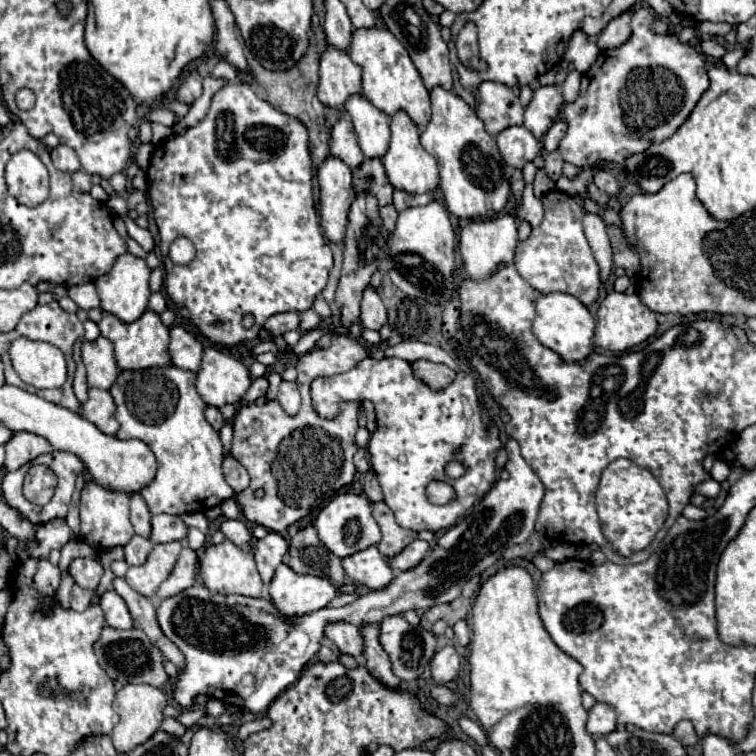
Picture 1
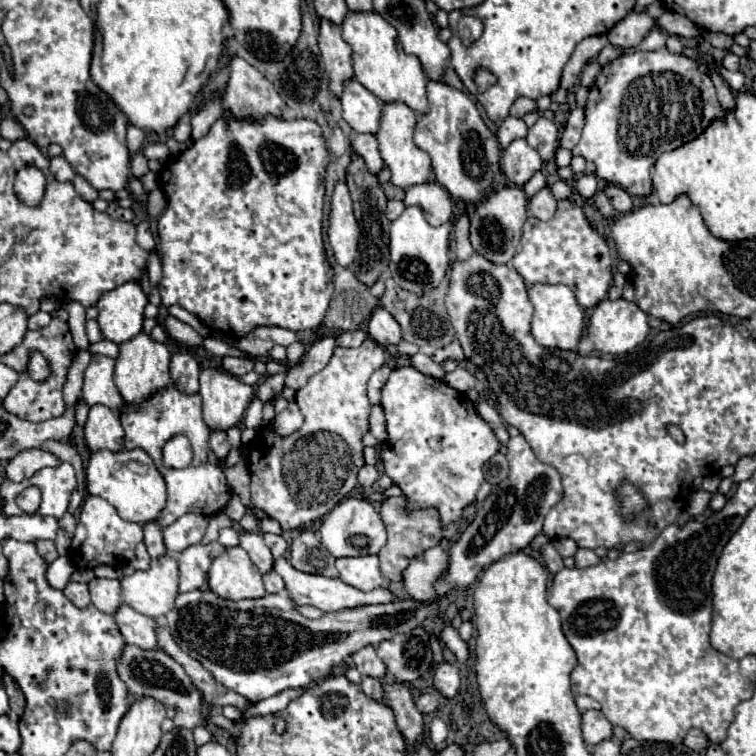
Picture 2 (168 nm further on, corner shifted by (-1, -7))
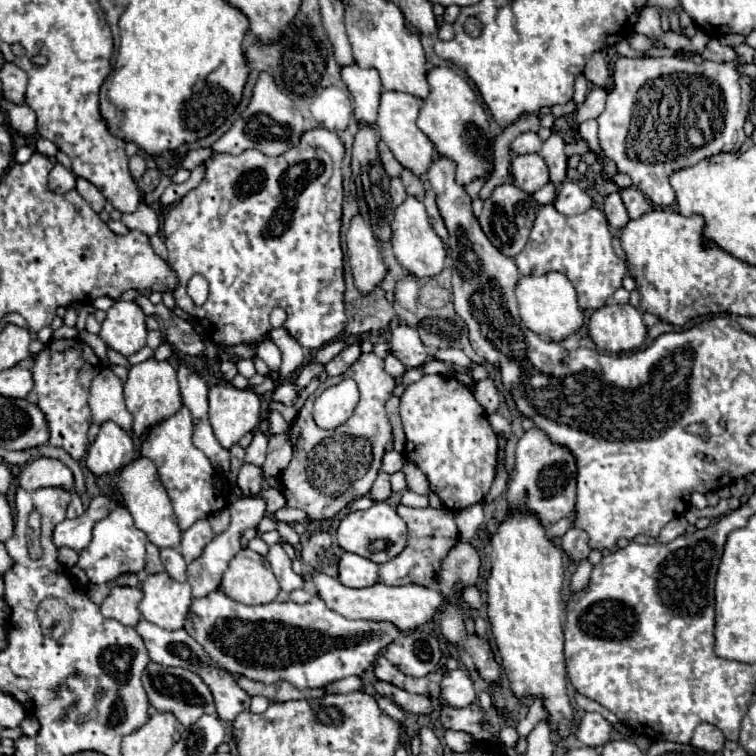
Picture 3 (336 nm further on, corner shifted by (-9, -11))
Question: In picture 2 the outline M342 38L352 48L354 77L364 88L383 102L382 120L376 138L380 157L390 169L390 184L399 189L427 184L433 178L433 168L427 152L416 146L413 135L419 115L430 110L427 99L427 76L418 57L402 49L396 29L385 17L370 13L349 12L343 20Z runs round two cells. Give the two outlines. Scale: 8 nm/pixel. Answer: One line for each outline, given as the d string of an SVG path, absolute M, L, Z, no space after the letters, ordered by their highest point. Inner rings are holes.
M374 11L349 12L341 27L343 40L352 48L356 81L383 104L402 102L418 116L428 113L430 107L427 99L427 76L423 66L420 65L418 57L404 52L398 41L396 29L385 17Z
M402 102L383 104L382 120L379 125L376 138L378 141L380 157L390 169L390 184L399 189L407 189L410 186L427 184L433 178L433 168L427 152L423 152L416 146L413 135L416 128L418 115Z

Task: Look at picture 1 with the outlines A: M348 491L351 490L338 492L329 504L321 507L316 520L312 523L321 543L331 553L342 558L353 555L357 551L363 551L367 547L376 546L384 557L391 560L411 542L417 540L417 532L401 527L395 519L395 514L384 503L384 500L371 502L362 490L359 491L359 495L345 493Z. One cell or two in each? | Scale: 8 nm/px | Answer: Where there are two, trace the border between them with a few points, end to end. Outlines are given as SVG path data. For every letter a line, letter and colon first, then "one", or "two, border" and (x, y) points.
A: two, border (372, 502), (371, 513), (381, 535), (377, 545)

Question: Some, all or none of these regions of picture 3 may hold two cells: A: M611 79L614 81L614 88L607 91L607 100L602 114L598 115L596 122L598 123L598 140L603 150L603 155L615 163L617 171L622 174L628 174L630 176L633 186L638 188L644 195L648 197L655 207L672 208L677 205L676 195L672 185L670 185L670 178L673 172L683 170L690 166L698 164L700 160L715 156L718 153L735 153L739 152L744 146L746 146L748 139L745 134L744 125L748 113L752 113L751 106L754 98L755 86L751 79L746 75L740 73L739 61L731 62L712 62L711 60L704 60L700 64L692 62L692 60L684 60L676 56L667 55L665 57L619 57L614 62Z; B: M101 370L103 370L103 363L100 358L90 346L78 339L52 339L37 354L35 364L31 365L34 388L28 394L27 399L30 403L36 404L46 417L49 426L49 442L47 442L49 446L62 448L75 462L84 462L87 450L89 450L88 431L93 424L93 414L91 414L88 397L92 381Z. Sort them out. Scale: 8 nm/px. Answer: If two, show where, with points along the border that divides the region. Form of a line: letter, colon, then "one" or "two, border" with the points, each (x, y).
A: one
B: one

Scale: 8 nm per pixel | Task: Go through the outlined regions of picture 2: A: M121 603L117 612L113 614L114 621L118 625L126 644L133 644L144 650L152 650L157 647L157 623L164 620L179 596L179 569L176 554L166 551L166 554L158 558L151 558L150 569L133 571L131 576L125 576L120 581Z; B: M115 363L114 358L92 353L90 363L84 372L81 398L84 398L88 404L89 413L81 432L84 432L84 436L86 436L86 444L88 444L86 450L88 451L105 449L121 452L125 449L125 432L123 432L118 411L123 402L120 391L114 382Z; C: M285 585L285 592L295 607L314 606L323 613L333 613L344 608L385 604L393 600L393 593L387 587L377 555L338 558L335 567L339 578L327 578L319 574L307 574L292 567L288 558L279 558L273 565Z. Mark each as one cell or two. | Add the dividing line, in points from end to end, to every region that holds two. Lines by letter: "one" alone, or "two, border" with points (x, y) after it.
A: two, border (121, 603), (127, 603), (139, 613), (158, 620)
B: two, border (89, 406), (102, 403), (117, 410)
C: two, border (338, 578), (364, 591), (386, 585)

